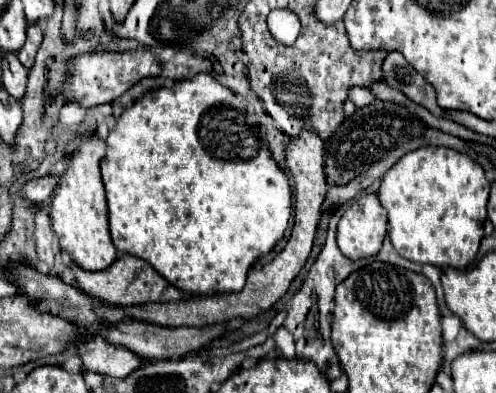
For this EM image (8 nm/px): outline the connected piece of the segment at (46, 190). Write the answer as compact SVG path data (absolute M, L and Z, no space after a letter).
M42 176L24 186L24 196L34 204L42 204L46 198L54 194L56 186L58 186L58 176Z

